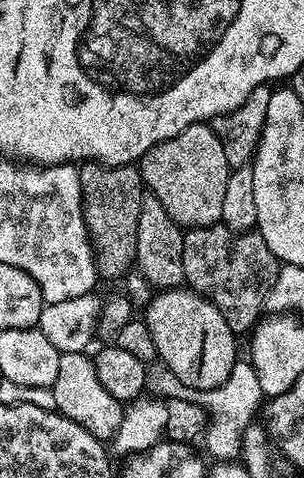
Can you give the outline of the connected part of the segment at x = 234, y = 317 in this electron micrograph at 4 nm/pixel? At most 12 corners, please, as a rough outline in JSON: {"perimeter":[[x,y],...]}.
{"perimeter":[[258,231],[183,234],[186,288],[250,334],[280,264]]}

